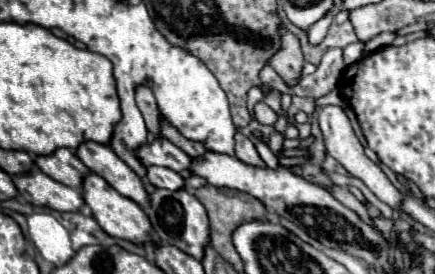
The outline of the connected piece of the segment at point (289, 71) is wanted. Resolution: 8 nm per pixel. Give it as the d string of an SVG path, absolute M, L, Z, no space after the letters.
M282 28L282 50L278 50L278 54L274 54L274 58L268 64L274 66L274 70L288 86L296 86L300 82L304 56L298 38L286 28Z

